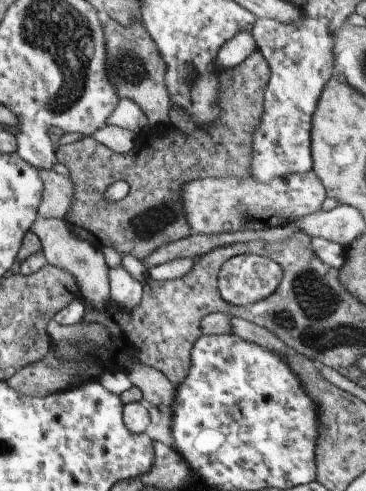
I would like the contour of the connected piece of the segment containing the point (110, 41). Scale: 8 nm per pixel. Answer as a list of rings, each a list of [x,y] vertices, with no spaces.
[[[109,19],[105,25],[102,25],[102,33],[106,42],[107,62],[105,68],[118,98],[125,97],[133,101],[145,114],[151,128],[169,125],[170,98],[164,83],[166,66],[155,43],[139,24],[139,20],[134,21],[131,26],[122,27],[114,20]]]

